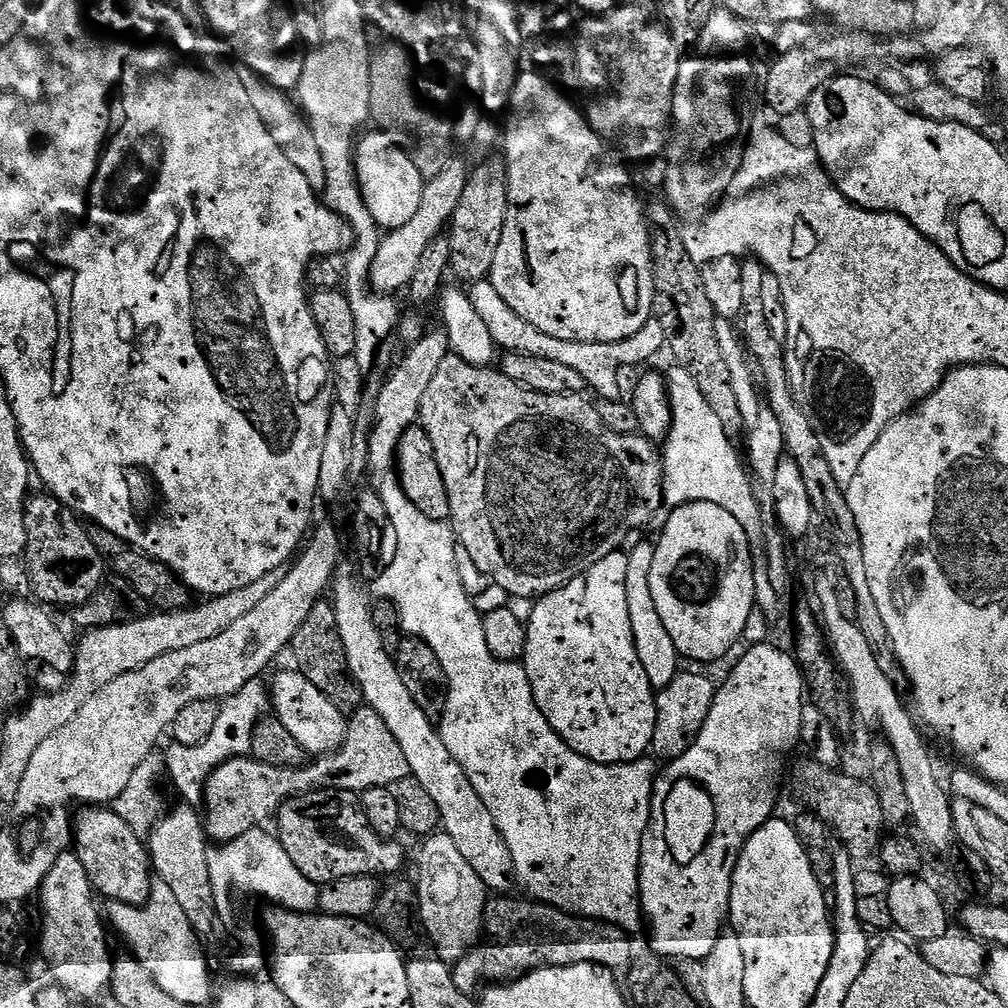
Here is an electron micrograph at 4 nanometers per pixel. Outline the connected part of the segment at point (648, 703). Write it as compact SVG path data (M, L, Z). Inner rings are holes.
M617 550L606 554L606 558L594 562L594 566L590 566L583 576L576 576L570 583L564 584L558 590L548 593L547 596L539 597L533 606L533 616L526 623L528 641L522 663L530 678L530 686L538 710L542 710L549 726L573 750L599 764L631 764L633 760L641 759L651 749L654 738L657 693L652 687L650 678L646 678L646 670L642 670L642 662L638 662L638 654L634 650L634 634L630 630L630 612L626 610L626 586L624 583L626 582L627 565L628 557L623 551Z

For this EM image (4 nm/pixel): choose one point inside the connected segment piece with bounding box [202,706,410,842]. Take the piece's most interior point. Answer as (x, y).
(242, 794)

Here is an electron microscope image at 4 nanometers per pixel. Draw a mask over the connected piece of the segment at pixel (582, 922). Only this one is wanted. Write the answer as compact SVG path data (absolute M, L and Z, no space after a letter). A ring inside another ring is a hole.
M500 894L489 899L488 905L484 907L483 931L486 940L488 936L488 945L485 948L473 947L468 955L455 961L452 977L458 990L472 994L485 982L519 980L539 968L565 968L575 964L608 966L619 954L620 943L626 939L625 933L615 924L587 920L585 916L571 916L568 912L531 898L508 899L512 898Z

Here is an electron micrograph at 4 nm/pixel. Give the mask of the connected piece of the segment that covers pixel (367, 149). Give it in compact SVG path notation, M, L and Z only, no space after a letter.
M365 131L359 137L354 153L356 177L360 183L360 193L366 202L366 210L370 210L374 222L382 230L406 226L406 222L414 218L418 206L422 206L422 190L426 183L424 175L418 170L418 166L414 166L414 162L410 162L408 153L403 152L387 132L371 131Z

